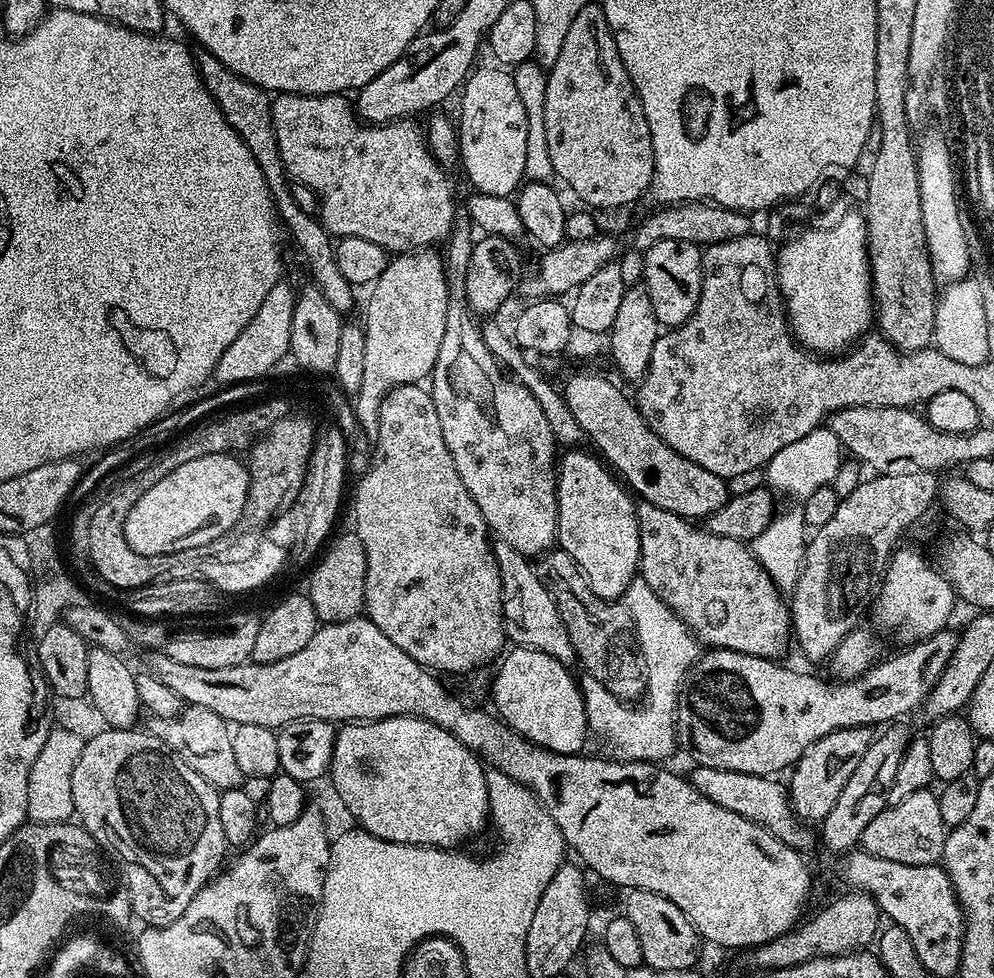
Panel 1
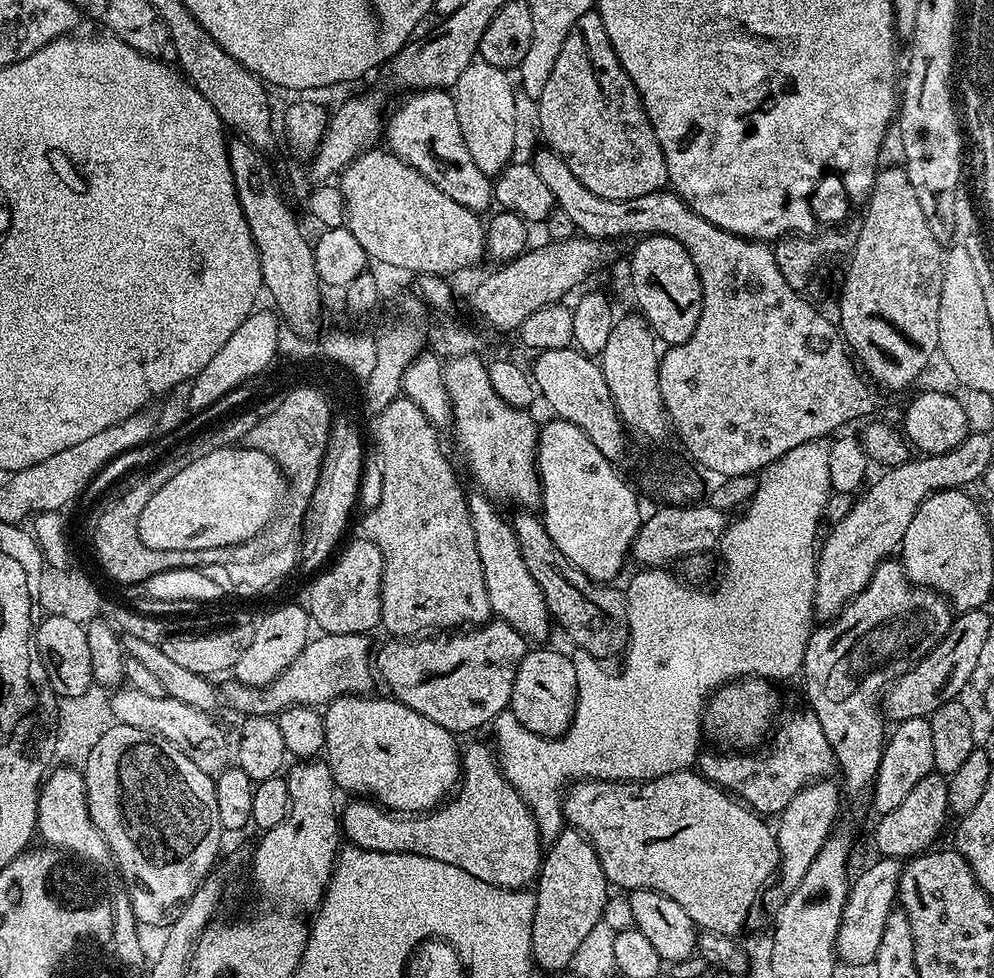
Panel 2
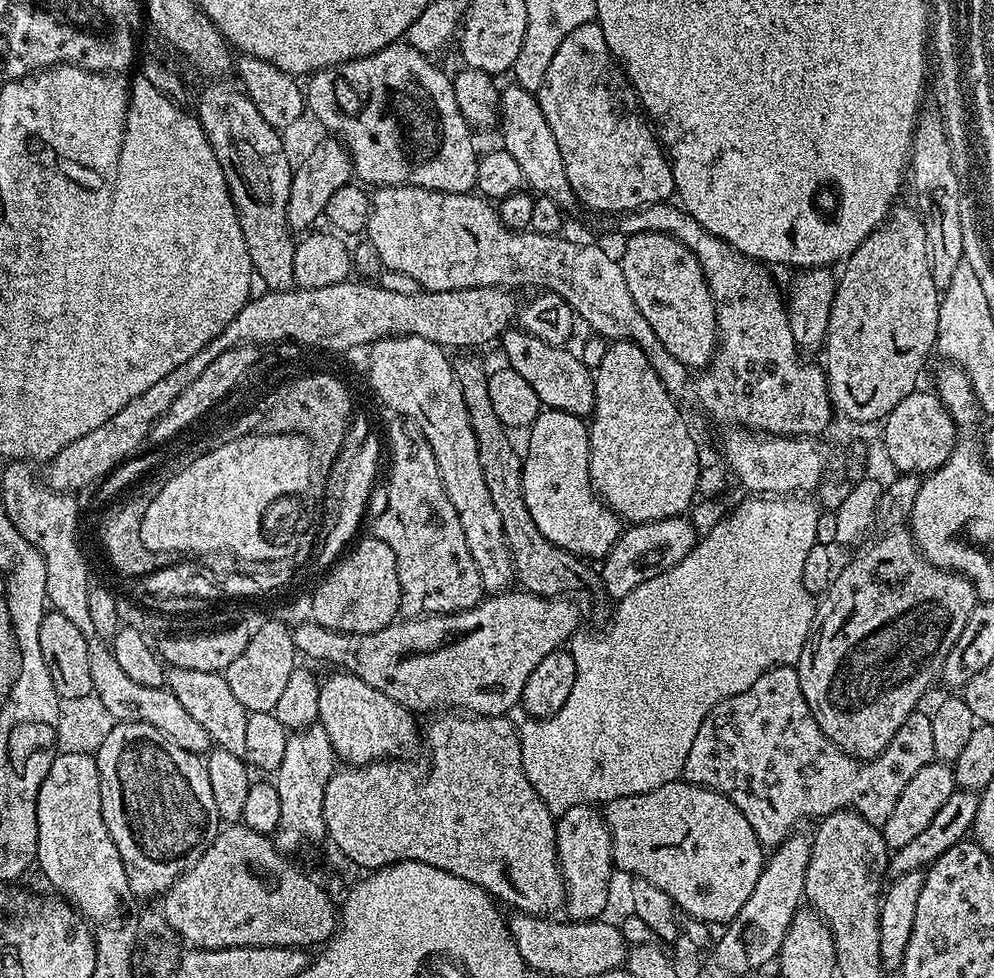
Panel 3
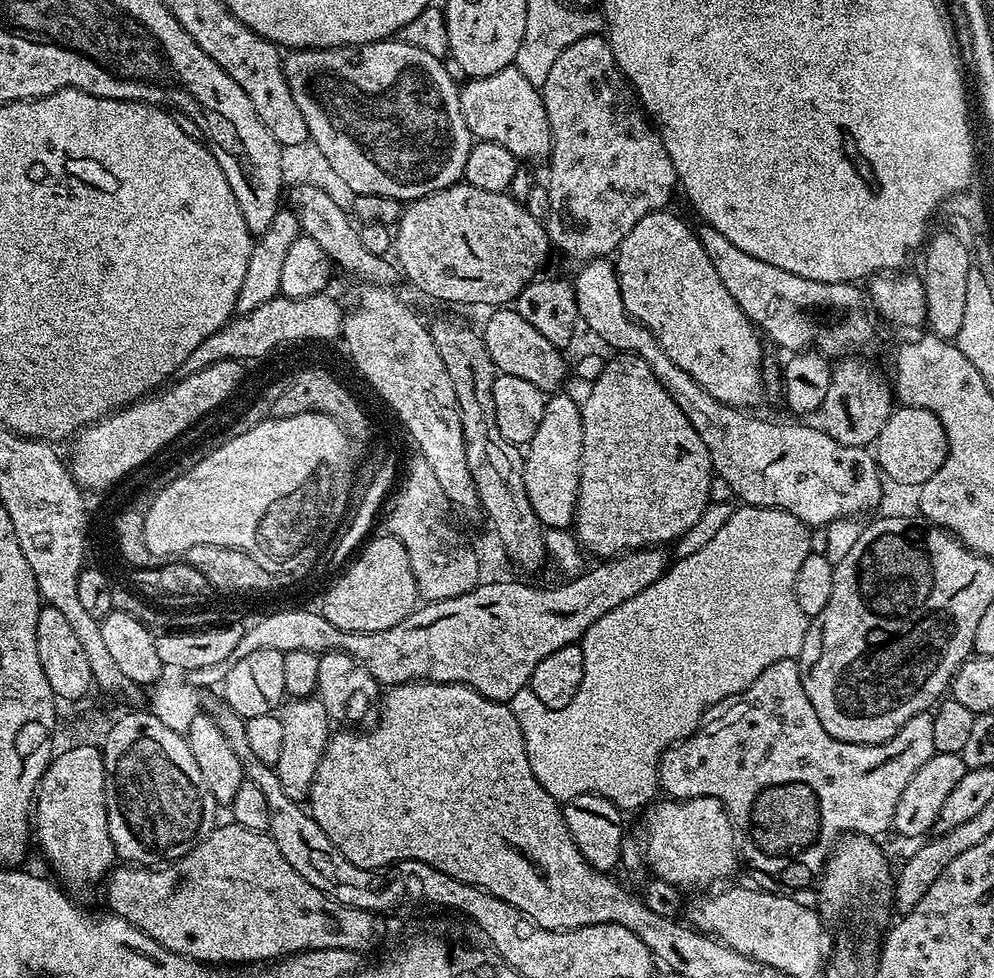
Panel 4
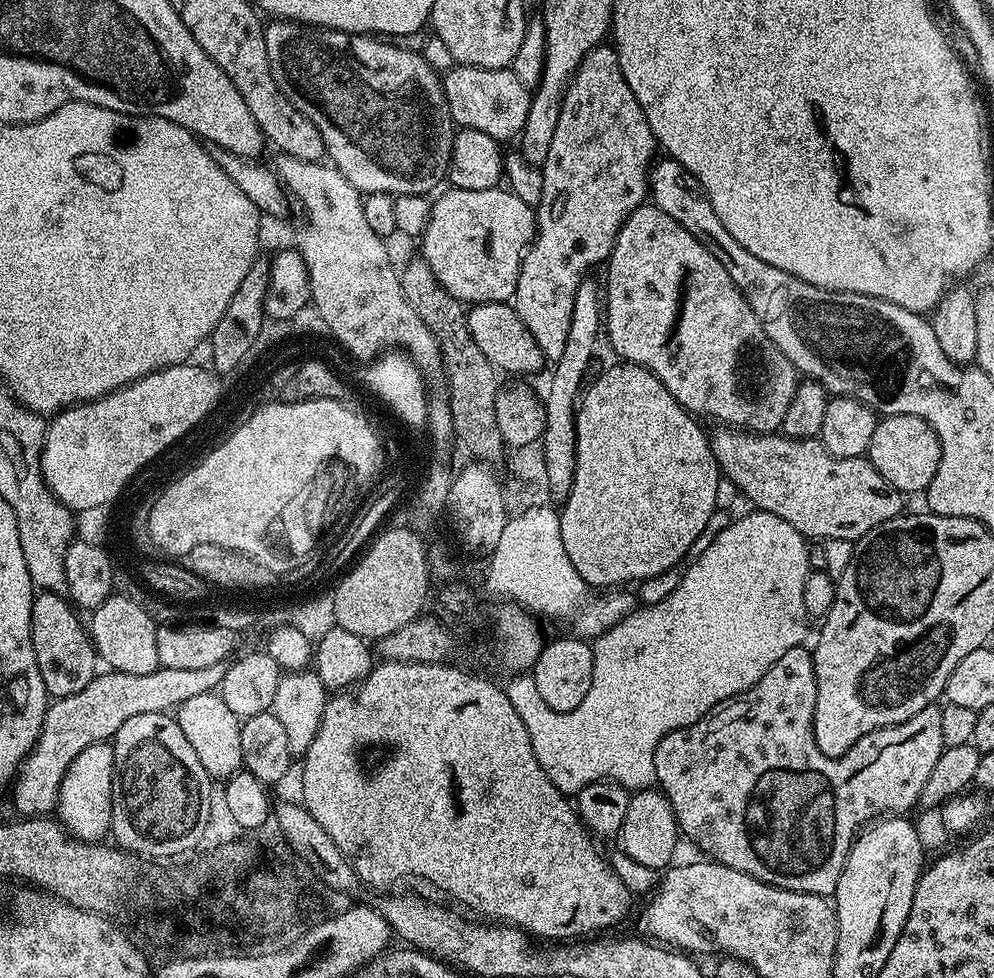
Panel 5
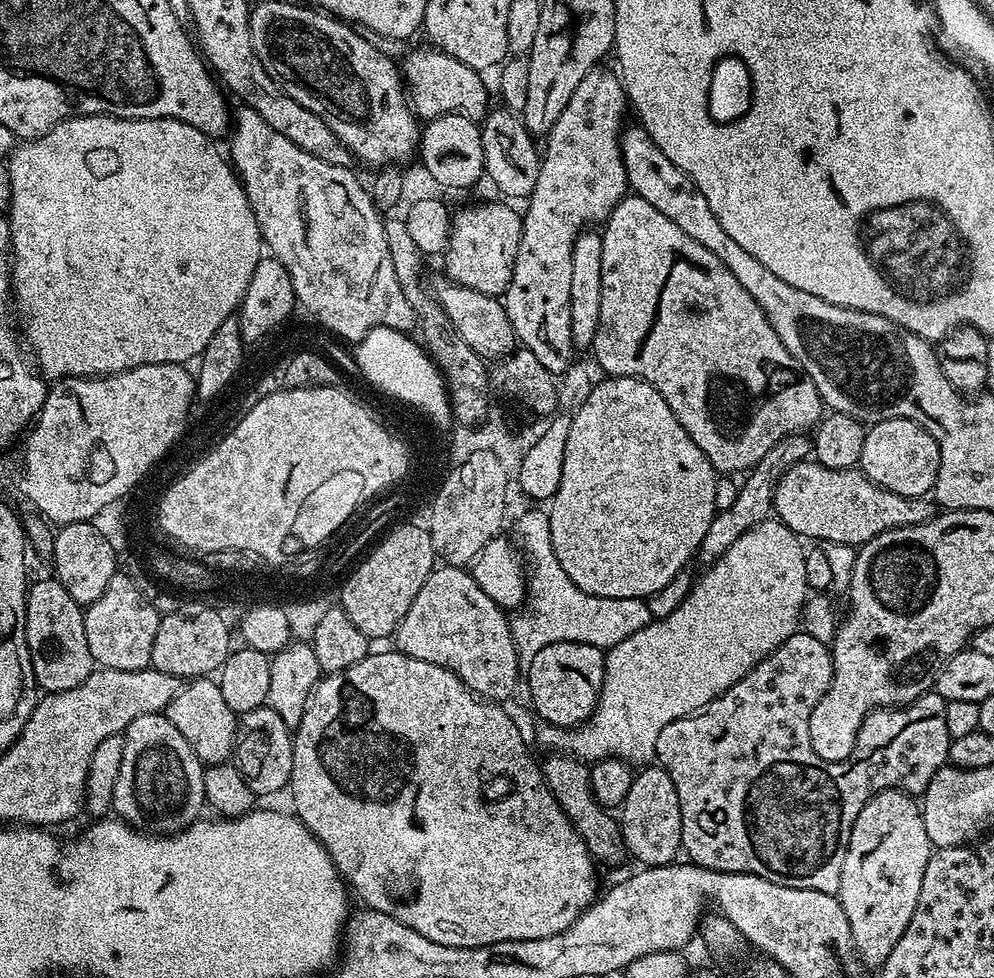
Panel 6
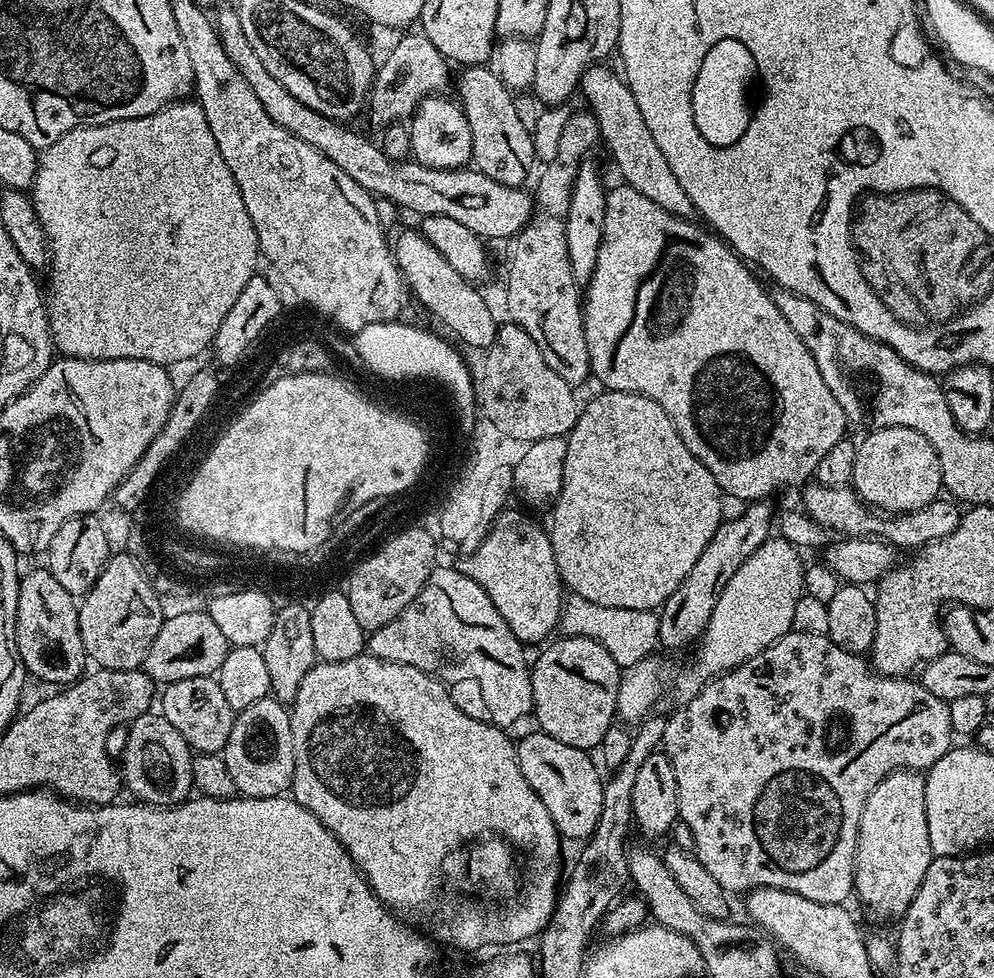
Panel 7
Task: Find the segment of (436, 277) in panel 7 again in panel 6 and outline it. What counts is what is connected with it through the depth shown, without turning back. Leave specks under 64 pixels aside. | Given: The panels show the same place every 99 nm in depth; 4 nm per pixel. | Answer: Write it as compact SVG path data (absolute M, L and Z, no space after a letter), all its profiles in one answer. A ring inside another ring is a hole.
M444 278L434 281L430 284L430 288L463 341L485 362L499 362L517 347L514 326L506 314L503 303L497 297L478 294L478 290L470 290L466 286L453 284Z

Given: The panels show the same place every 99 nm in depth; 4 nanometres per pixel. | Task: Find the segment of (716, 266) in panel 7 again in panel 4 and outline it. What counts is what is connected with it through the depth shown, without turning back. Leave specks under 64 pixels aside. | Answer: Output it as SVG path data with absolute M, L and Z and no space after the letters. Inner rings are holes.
M661 210L646 214L638 222L638 226L634 226L634 230L630 230L630 234L626 234L624 241L616 249L614 267L618 278L618 286L622 290L622 302L626 306L626 310L643 328L651 330L654 338L658 338L662 350L666 350L666 354L670 354L670 359L677 366L682 366L682 370L686 370L686 374L690 374L690 378L694 378L694 382L698 382L698 386L702 386L702 390L706 390L706 394L718 398L718 402L722 402L731 408L755 409L755 404L764 396L764 372L760 369L764 364L764 348L760 345L760 340L762 341L761 333L756 325L749 320L748 315L740 309L738 302L734 302L734 298L730 298L730 290L726 290L726 286L722 286L722 278L718 278L718 270L714 270L714 262L710 262L710 254L706 254L706 250L694 228L691 228L686 221L679 220L672 213L672 210Z

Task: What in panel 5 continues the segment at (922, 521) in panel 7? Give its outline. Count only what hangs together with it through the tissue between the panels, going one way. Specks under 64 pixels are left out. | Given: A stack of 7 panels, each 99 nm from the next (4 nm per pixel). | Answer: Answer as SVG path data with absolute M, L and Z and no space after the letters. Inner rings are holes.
M720 426L711 433L712 453L718 462L721 475L734 482L737 491L753 503L755 509L774 513L776 517L789 522L805 538L819 538L821 541L832 539L860 539L874 526L890 522L905 511L905 493L899 492L874 466L867 455L854 458L838 458L825 450L819 439L789 439L783 434L761 434L746 432L742 428Z

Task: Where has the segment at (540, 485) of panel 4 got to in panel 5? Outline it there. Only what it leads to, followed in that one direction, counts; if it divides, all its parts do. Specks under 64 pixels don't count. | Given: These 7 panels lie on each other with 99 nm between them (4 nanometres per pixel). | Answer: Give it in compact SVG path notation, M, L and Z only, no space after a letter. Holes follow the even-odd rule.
M585 278L574 293L574 311L570 314L570 331L566 334L566 347L562 349L562 358L554 362L556 368L548 380L548 393L543 393L545 408L545 430L542 437L546 464L546 477L553 497L567 497L574 470L576 469L576 410L582 396L585 383L584 371L593 363L592 355L596 340L602 336L602 288Z

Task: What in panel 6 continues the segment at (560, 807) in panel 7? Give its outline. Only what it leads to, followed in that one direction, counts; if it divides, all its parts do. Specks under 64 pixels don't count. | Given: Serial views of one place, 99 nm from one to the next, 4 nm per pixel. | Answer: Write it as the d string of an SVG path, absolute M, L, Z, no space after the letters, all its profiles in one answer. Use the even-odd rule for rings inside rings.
M560 754L551 758L553 760L543 761L542 764L544 781L548 783L548 789L554 794L558 806L562 806L566 818L570 818L574 830L578 830L582 842L586 842L586 850L592 855L592 859L597 865L604 867L605 864L608 868L616 868L623 860L627 861L628 848L620 833L619 819L594 798L588 773L589 765L585 761L565 758Z

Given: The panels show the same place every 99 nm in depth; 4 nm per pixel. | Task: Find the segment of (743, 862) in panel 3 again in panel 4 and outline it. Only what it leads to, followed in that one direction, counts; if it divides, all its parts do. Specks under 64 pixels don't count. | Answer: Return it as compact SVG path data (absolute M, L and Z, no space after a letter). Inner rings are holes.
M664 798L653 803L647 812L642 843L647 867L655 879L670 882L681 890L708 890L727 881L724 880L727 876L735 874L736 860L738 864L738 833L718 798Z

